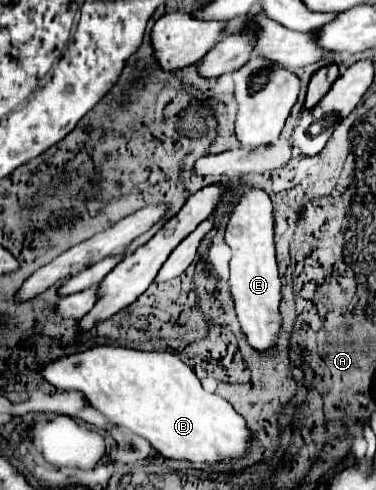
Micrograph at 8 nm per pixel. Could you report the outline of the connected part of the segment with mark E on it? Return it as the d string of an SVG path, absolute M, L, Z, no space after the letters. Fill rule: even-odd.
M250 189L240 203L234 207L234 213L228 219L226 243L232 247L230 259L230 291L234 295L238 321L248 343L258 353L268 353L278 345L278 335L282 329L280 315L280 275L274 255L274 219L272 203L264 191Z

